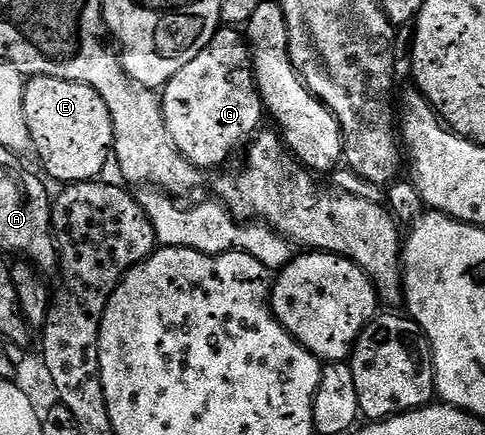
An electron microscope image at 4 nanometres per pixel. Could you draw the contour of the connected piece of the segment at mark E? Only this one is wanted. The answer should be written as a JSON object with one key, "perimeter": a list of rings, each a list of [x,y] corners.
{"perimeter":[[[47,76],[29,77],[25,86],[24,122],[28,122],[30,143],[42,159],[43,170],[62,186],[97,181],[114,146],[114,123],[104,98],[92,86]]]}

